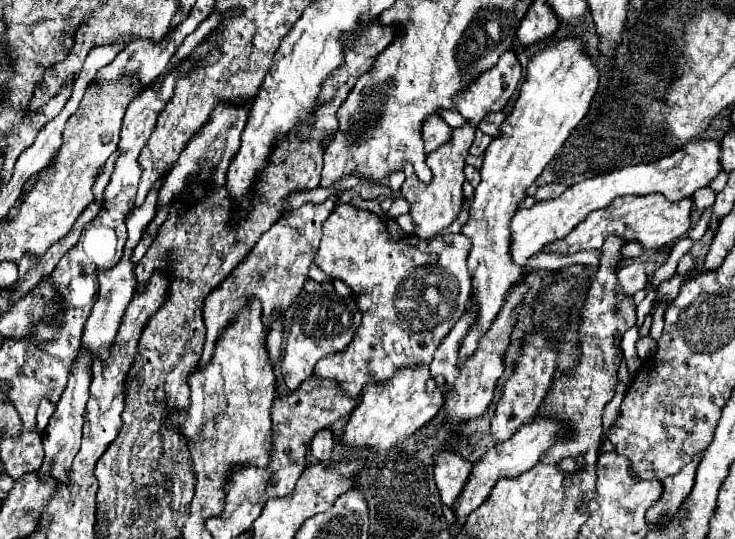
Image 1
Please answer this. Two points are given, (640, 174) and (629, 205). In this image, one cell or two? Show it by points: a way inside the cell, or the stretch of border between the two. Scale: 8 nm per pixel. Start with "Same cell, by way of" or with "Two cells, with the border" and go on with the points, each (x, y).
Two cells, with the border (558, 240), (568, 236), (592, 212), (609, 208), (620, 197), (659, 194), (672, 202), (681, 202), (691, 197)

